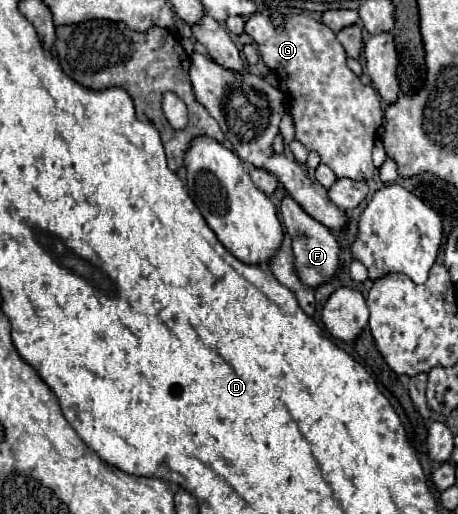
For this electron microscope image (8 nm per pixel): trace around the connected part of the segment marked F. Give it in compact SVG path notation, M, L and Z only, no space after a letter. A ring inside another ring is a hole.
M284 197L280 203L280 215L282 215L282 223L286 227L286 231L292 237L292 247L294 247L294 257L296 257L296 271L300 275L300 279L310 285L316 287L324 281L328 281L336 269L338 269L338 241L334 239L332 231L328 227L324 227L322 223L318 223L316 219L312 219L292 197Z

